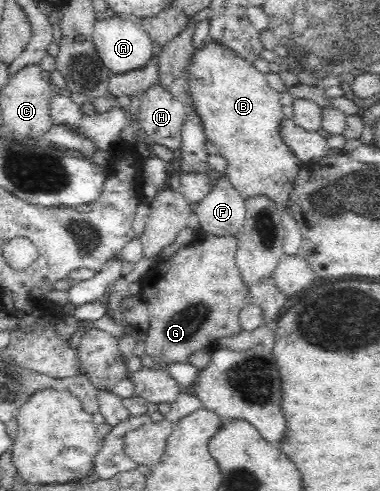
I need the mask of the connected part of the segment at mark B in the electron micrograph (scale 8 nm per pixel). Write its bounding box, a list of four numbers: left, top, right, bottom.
[184,44,304,213]

